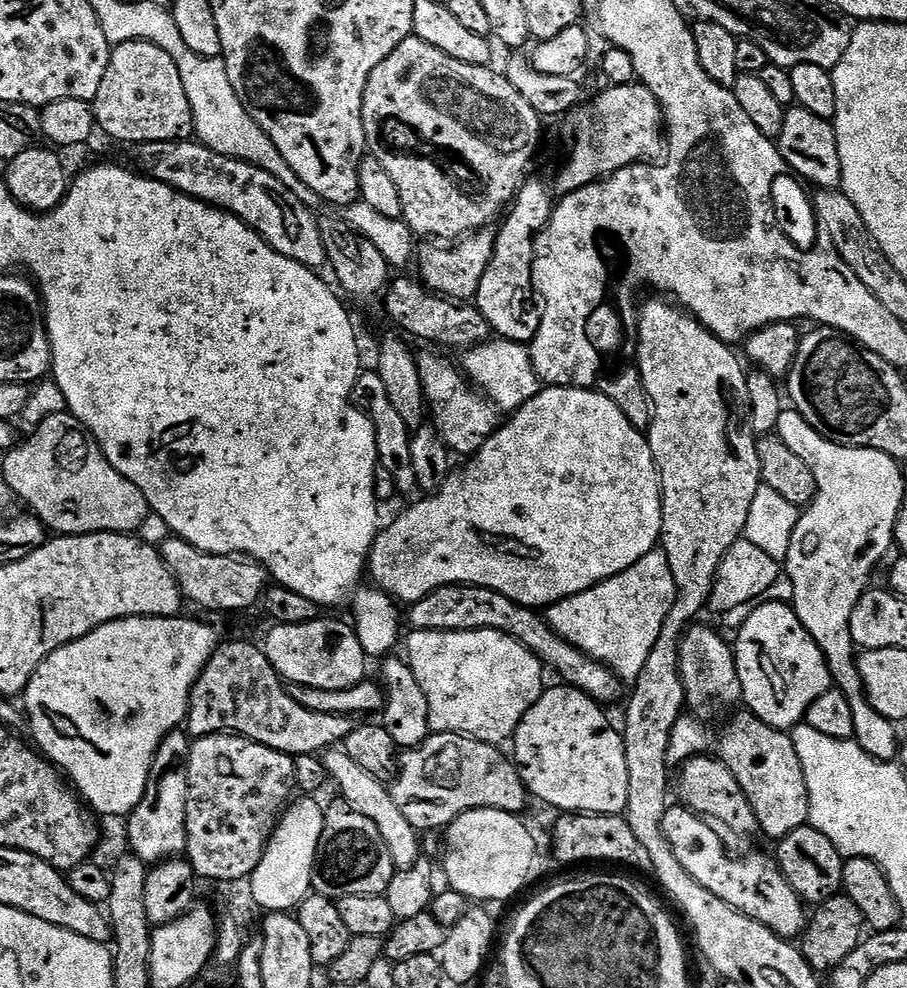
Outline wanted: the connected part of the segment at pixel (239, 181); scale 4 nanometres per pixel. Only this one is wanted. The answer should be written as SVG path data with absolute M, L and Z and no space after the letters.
M167 140L166 142L150 142L149 144L135 145L136 160L140 163L139 171L151 180L162 182L190 198L210 204L213 208L221 208L231 216L237 216L242 223L250 226L262 239L278 254L290 258L294 262L304 264L313 270L323 269L328 263L326 246L322 242L320 220L312 213L313 209L304 204L274 174L262 170L258 166L248 164L244 160L235 160L229 156L218 154L207 148L205 144L190 140Z

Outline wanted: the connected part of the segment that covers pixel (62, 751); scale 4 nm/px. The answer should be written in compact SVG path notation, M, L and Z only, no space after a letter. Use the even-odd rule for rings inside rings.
M180 614L175 616L127 616L121 620L106 622L95 628L90 634L54 650L54 654L46 657L38 666L38 670L34 670L27 688L22 693L22 701L24 700L25 706L28 707L28 720L32 723L33 737L31 736L31 739L34 741L35 747L67 777L71 787L79 793L85 805L101 817L104 815L127 818L136 809L138 802L142 802L150 766L158 746L164 741L164 737L177 731L188 719L188 703L192 687L202 674L206 662L212 656L212 651L216 649L218 637L210 625L203 624L200 620L183 620L182 617L183 615Z

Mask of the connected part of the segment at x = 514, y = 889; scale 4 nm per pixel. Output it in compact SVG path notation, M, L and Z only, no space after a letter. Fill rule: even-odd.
M472 808L466 814L448 825L446 835L448 835L448 849L444 852L444 876L448 879L447 887L451 891L467 896L472 902L488 902L484 900L508 900L511 896L516 896L528 884L528 875L532 872L532 863L536 860L536 840L532 837L532 832L520 821L521 817L515 812L503 812L502 810L490 810L489 808Z

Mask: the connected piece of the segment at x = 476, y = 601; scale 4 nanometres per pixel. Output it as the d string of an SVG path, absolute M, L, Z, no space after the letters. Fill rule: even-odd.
M451 584L450 586L442 586L434 594L436 600L436 624L435 631L438 632L465 632L466 630L499 630L505 632L510 638L514 638L518 642L522 642L522 646L526 646L526 650L530 650L540 659L541 664L549 673L557 672L561 676L565 685L573 688L582 689L590 698L594 698L597 704L601 706L609 706L620 696L620 688L622 681L611 672L604 664L598 663L594 658L590 658L582 650L578 650L570 642L566 642L566 638L562 638L557 632L548 625L547 619L537 609L527 608L525 604L514 602L510 598L506 598L506 594L498 594L498 590L490 590L482 586L474 586L473 584Z

